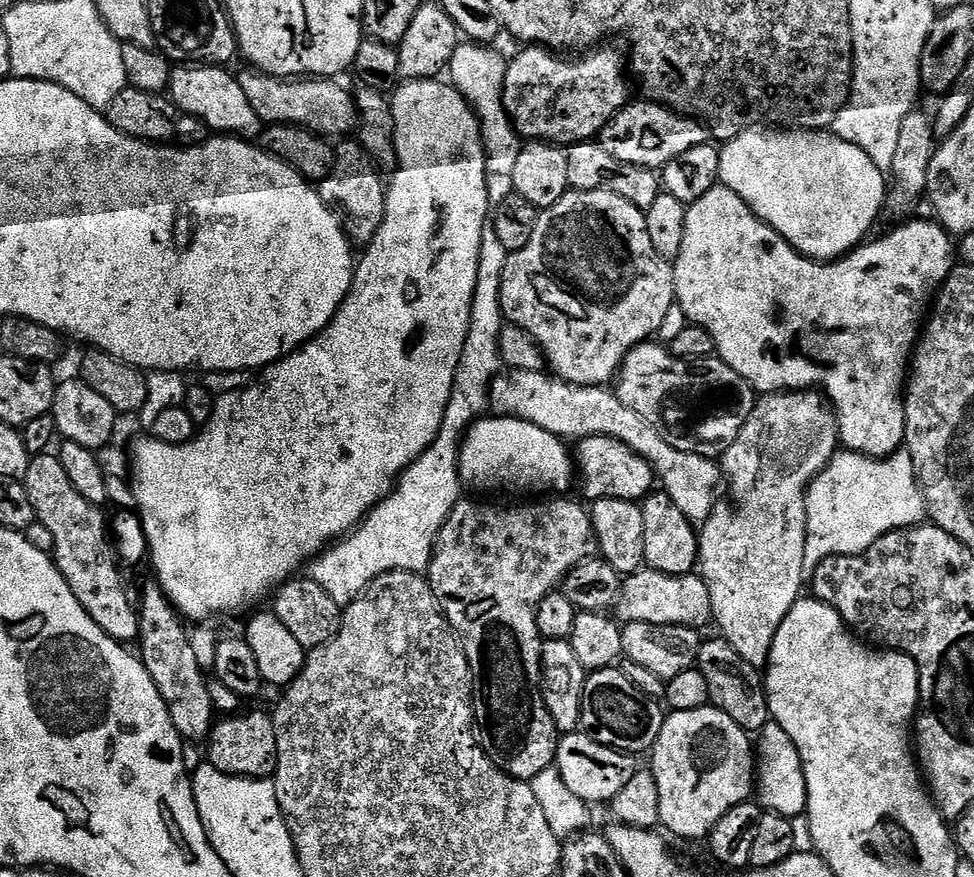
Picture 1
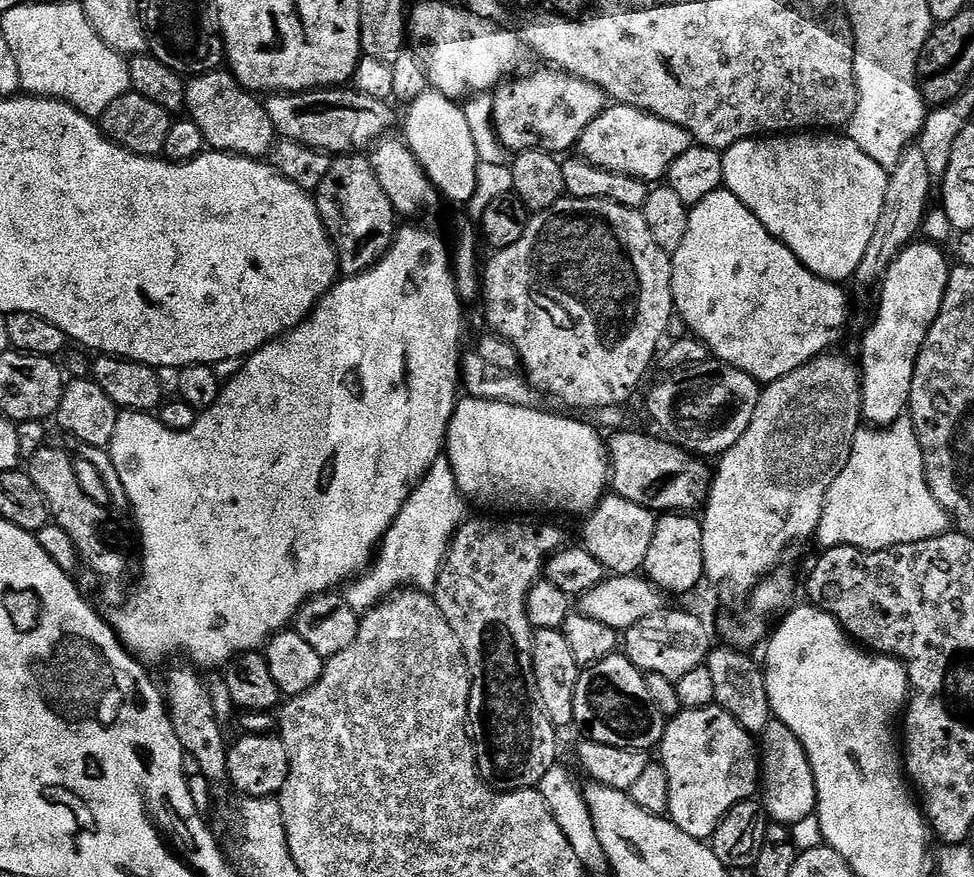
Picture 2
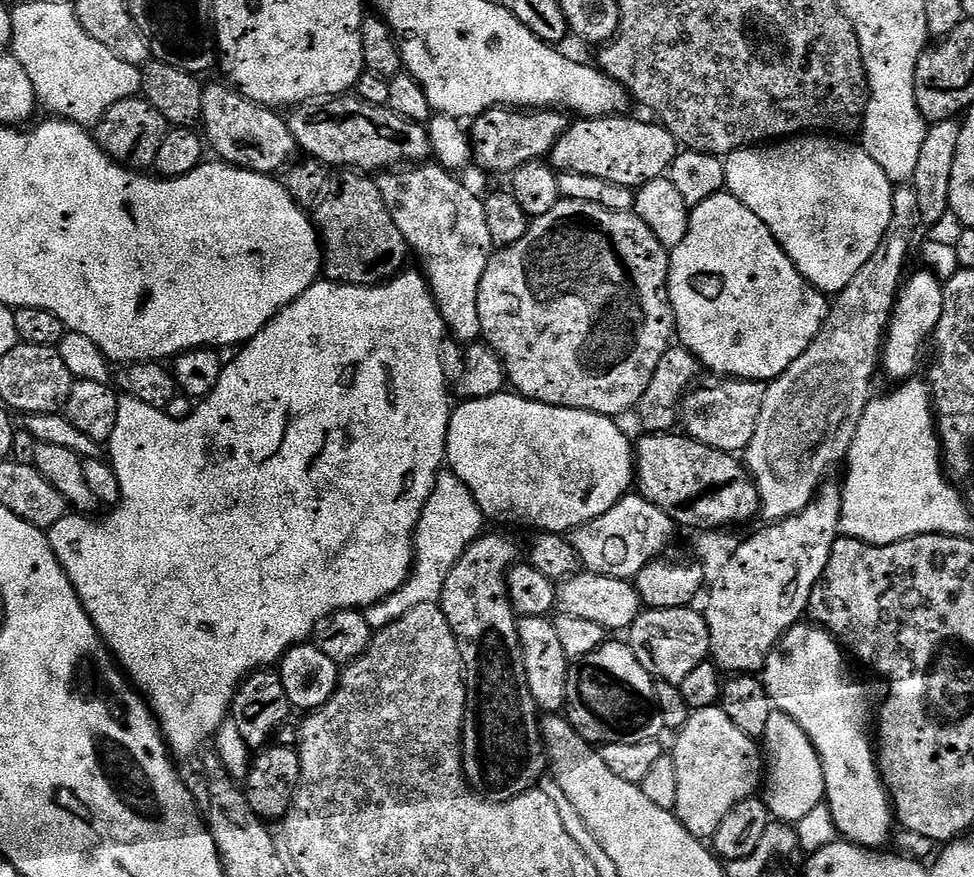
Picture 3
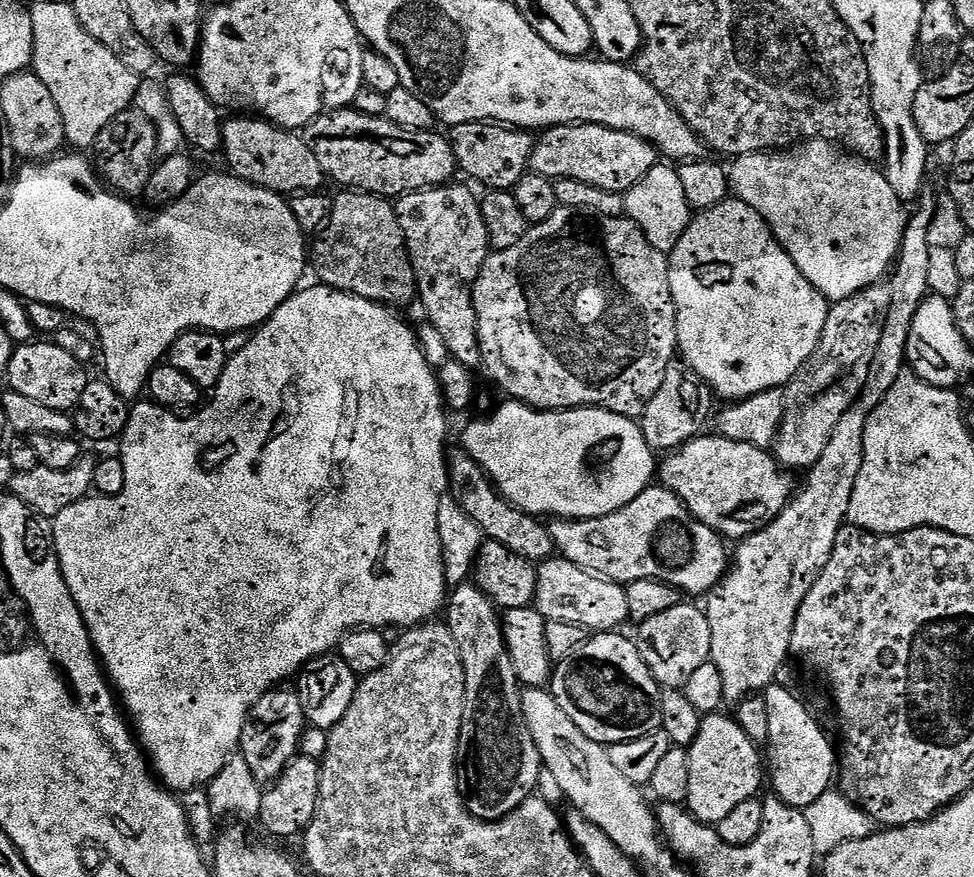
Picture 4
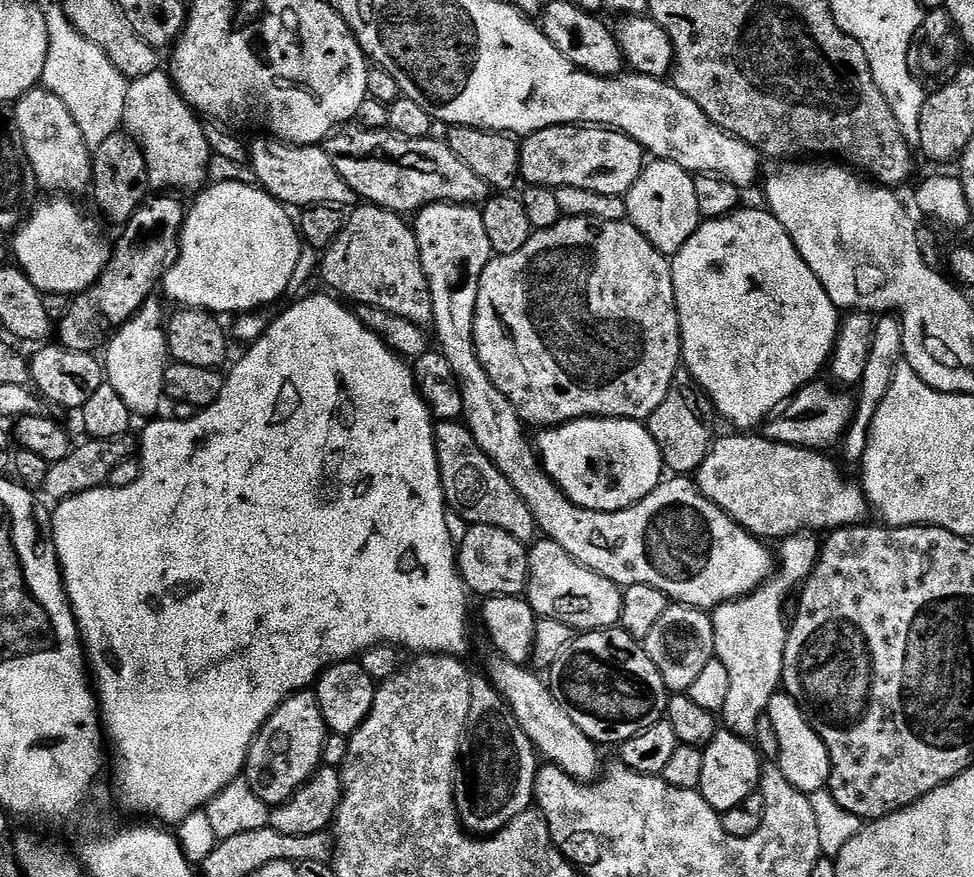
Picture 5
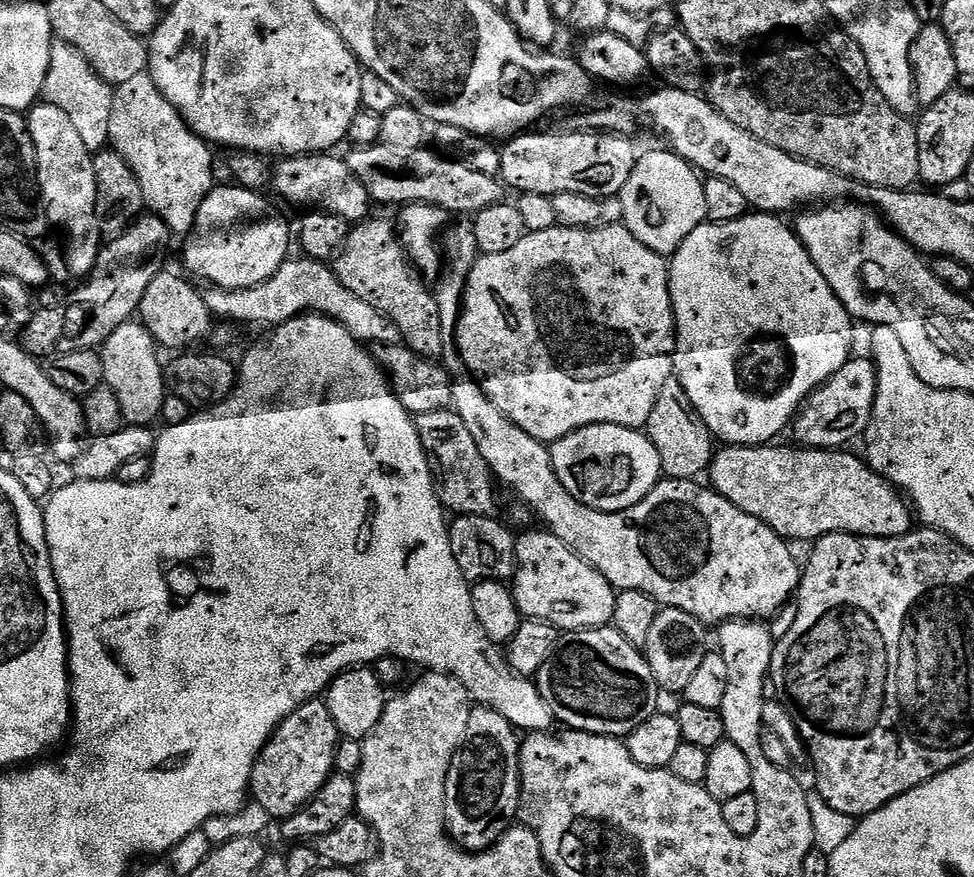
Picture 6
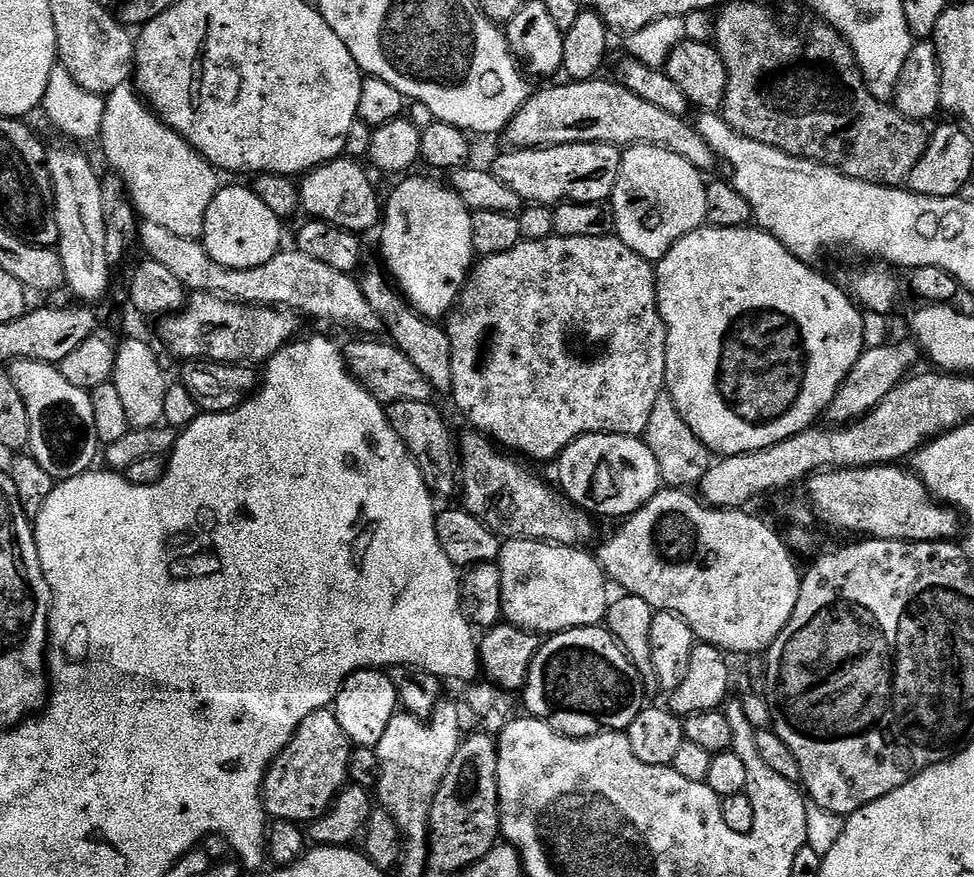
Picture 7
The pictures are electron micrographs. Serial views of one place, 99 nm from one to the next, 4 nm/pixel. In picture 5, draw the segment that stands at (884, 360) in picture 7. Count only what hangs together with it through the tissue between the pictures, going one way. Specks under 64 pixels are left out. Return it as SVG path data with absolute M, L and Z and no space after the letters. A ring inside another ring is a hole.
M821 382L804 385L791 400L787 401L767 421L767 439L779 444L793 444L799 448L813 450L828 450L831 444L839 445L843 441L844 433L852 425L852 418L856 415L853 397L847 396L847 391L827 388Z

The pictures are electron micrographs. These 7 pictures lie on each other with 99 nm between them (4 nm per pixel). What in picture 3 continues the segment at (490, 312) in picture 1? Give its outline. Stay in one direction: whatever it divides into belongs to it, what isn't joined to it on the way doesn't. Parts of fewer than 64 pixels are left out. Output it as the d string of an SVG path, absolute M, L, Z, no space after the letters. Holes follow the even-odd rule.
M451 470L441 471L416 527L412 575L397 592L373 604L371 608L363 609L368 625L379 630L410 614L414 606L437 603L450 570L454 570L458 558L462 558L464 551L485 531L484 524L486 517L468 493L468 487Z

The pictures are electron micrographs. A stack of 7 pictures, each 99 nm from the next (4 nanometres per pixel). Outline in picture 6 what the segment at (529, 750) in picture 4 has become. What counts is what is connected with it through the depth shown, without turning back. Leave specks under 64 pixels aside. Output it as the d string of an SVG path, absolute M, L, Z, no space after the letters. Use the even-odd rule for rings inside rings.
M487 706L473 707L468 739L452 759L450 786L444 792L446 831L465 852L492 848L517 823L521 743L517 729L502 714Z

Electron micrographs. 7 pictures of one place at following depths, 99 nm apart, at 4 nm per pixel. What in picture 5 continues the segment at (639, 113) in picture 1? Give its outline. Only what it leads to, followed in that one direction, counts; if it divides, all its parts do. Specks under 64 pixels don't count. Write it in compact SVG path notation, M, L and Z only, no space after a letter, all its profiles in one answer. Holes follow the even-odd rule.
M556 124L553 128L532 132L519 141L520 180L528 186L541 188L565 188L578 186L578 190L594 190L594 194L614 194L627 197L628 191L638 182L646 163L644 148L624 132L599 126Z

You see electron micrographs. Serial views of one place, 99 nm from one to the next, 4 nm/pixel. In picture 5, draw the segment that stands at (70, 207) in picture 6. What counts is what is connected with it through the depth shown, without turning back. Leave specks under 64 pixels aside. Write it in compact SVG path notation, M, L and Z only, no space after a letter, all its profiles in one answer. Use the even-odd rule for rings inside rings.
M35 86L14 104L16 128L22 138L22 146L26 150L26 158L36 175L36 183L48 194L76 194L72 192L89 191L92 183L92 152L86 138L82 138L82 130L78 130L78 122L62 98L49 92L43 86Z

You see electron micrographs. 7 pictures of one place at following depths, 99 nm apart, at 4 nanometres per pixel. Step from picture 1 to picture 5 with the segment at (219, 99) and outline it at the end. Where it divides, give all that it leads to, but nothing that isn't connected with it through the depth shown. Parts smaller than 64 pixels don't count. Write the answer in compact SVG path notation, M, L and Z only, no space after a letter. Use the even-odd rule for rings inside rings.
M256 138L248 148L248 164L256 177L255 183L268 192L281 205L292 210L303 210L317 206L352 206L358 197L350 186L334 170L334 162L323 146L314 144L286 144L283 140Z

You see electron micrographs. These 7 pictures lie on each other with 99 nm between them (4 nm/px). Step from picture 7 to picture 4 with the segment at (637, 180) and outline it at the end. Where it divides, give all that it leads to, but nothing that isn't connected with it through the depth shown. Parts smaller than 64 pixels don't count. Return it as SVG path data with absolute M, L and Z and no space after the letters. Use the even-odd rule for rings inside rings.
M657 162L633 188L624 193L624 211L629 220L644 231L650 246L659 252L671 254L678 246L682 234L694 219L694 210L688 205L686 186L682 186L682 178L675 167L664 162Z

